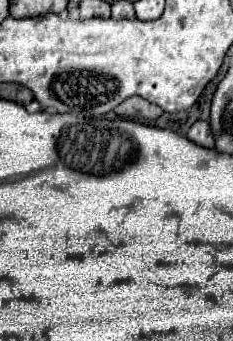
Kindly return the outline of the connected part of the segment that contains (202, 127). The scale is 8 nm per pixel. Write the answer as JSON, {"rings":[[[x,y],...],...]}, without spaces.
{"rings":[[[197,120],[189,128],[187,138],[193,140],[195,144],[199,144],[199,146],[205,146],[205,148],[213,148],[215,146],[215,140],[213,140],[213,134],[211,134],[211,128],[209,128],[209,122],[203,122],[203,120]]]}

